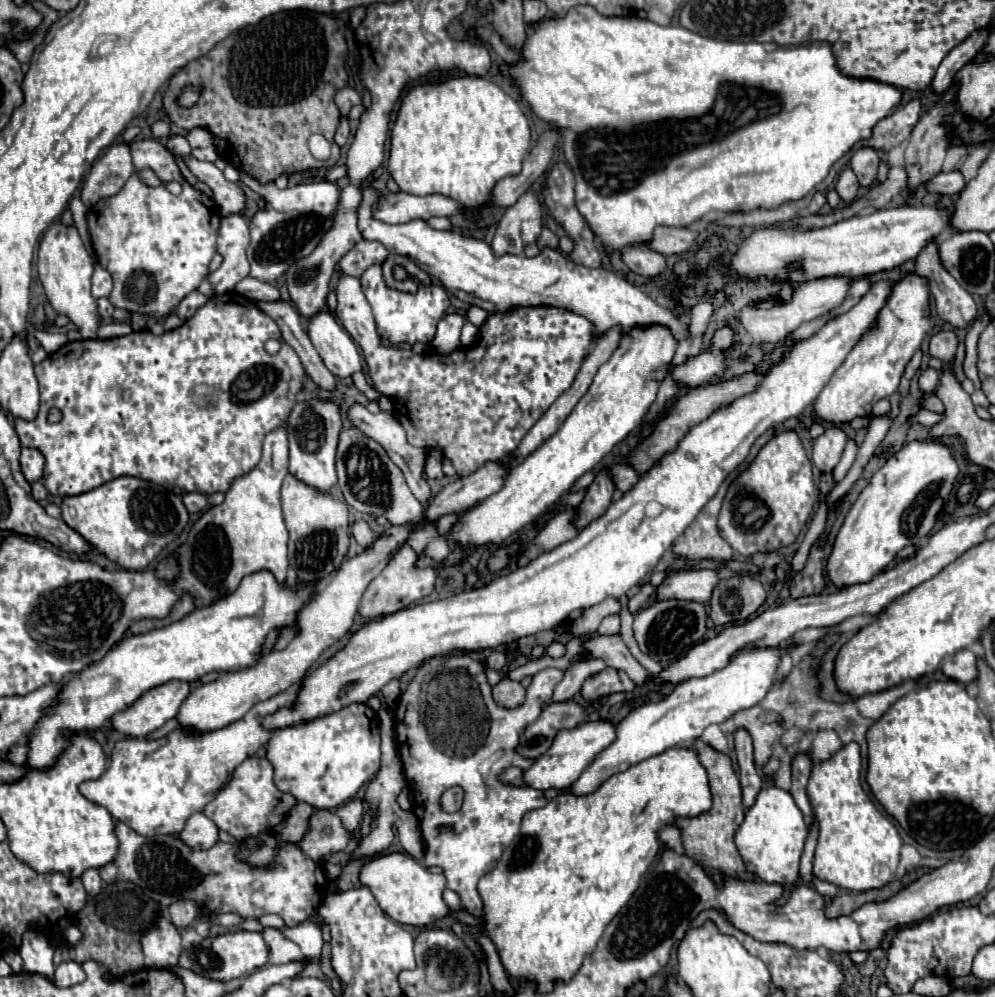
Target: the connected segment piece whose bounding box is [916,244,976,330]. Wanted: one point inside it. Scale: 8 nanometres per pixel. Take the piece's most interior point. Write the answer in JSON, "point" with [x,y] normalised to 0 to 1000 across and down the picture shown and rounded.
{"point":[960,307]}

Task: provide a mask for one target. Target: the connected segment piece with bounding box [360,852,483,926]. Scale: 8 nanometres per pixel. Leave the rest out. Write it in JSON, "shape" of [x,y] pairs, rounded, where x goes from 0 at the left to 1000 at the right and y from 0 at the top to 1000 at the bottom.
{"shape":[[[398,855],[398,857],[388,857],[388,859],[376,861],[372,867],[368,867],[362,873],[362,883],[366,889],[370,889],[374,893],[382,911],[400,927],[430,929],[438,923],[444,923],[446,919],[456,919],[461,925],[469,928],[485,925],[484,920],[475,920],[468,915],[452,913],[444,901],[444,897],[448,893],[448,879],[434,877],[430,871],[426,871],[422,865],[418,865],[412,857]]]}

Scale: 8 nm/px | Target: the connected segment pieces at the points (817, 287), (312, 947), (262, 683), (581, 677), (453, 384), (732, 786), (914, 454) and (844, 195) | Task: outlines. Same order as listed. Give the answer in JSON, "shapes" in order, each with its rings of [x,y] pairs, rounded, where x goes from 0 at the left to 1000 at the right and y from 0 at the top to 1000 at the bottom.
{"shapes":[[[[832,277],[832,279],[816,281],[812,285],[802,285],[798,289],[798,295],[796,295],[796,299],[792,303],[780,303],[776,309],[762,309],[760,307],[762,303],[748,305],[742,311],[740,321],[754,335],[756,343],[760,343],[760,345],[770,345],[770,343],[780,345],[780,343],[786,343],[806,323],[820,321],[820,319],[832,315],[834,311],[842,309],[848,303],[848,299],[850,299],[852,289],[854,289],[854,279],[848,279],[848,277]]],[[[318,915],[310,923],[302,925],[299,929],[295,929],[295,931],[283,931],[281,935],[289,943],[293,943],[295,947],[299,947],[306,959],[314,959],[316,963],[322,963],[322,953],[324,953],[324,947],[326,947],[324,929],[326,929],[326,923]]],[[[410,524],[406,528],[392,528],[386,532],[376,546],[372,546],[364,556],[352,560],[346,564],[338,576],[332,580],[332,584],[310,604],[304,608],[295,622],[297,638],[295,642],[285,650],[277,652],[277,642],[281,638],[279,632],[273,632],[267,638],[267,644],[263,648],[263,654],[255,668],[237,672],[237,674],[225,674],[219,682],[199,688],[191,698],[183,704],[177,722],[179,728],[197,736],[207,736],[221,732],[229,728],[231,724],[237,724],[241,718],[245,718],[255,706],[269,702],[281,694],[285,694],[289,688],[304,682],[308,672],[324,658],[328,650],[332,650],[336,644],[340,644],[354,628],[356,618],[360,614],[360,606],[370,590],[370,586],[390,568],[390,564],[396,560],[396,556],[410,544],[412,536],[420,528],[416,524]]],[[[593,658],[593,660],[585,660],[585,662],[581,662],[581,664],[577,664],[577,666],[567,674],[567,680],[565,680],[565,684],[559,688],[555,702],[557,702],[557,704],[575,702],[575,700],[583,694],[585,686],[587,686],[591,680],[601,678],[607,670],[609,670],[609,666],[607,666],[605,660],[595,660],[595,658]]],[[[344,275],[340,285],[338,285],[338,299],[340,299],[340,307],[338,307],[338,319],[344,323],[344,327],[350,331],[350,335],[356,339],[358,345],[362,345],[362,349],[366,351],[366,359],[370,363],[370,369],[372,369],[372,377],[374,377],[374,383],[376,383],[376,389],[382,391],[386,397],[394,399],[396,403],[404,405],[404,415],[398,415],[398,419],[402,421],[402,425],[406,427],[408,435],[410,435],[410,443],[416,445],[416,447],[424,447],[424,449],[442,449],[446,453],[446,457],[450,457],[460,473],[460,477],[472,477],[476,475],[480,469],[484,469],[488,463],[503,463],[507,461],[509,457],[513,457],[519,447],[523,445],[523,441],[527,439],[527,435],[545,419],[545,415],[577,385],[577,379],[579,379],[579,373],[583,371],[585,367],[585,361],[587,357],[591,355],[593,351],[593,337],[595,337],[595,325],[581,317],[581,315],[575,315],[575,313],[569,313],[569,311],[561,311],[561,309],[521,309],[521,311],[515,311],[515,313],[509,313],[509,315],[492,315],[490,323],[482,329],[482,337],[480,337],[480,343],[472,349],[462,349],[458,353],[454,353],[448,361],[440,355],[434,355],[430,353],[428,357],[426,355],[414,355],[414,351],[402,351],[402,349],[388,349],[382,345],[382,337],[378,333],[378,325],[376,321],[372,319],[372,305],[370,301],[366,299],[364,295],[364,289],[362,289],[362,283],[360,279],[354,279],[354,277],[348,277]]],[[[699,742],[697,744],[697,752],[702,756],[702,762],[704,766],[710,770],[712,774],[712,784],[714,784],[714,792],[716,792],[716,800],[718,800],[718,806],[716,806],[716,812],[699,818],[699,820],[679,820],[677,822],[677,828],[683,832],[683,839],[685,839],[685,847],[687,847],[687,853],[691,859],[704,863],[704,867],[718,879],[720,885],[724,885],[722,881],[722,873],[728,875],[728,877],[734,877],[734,879],[740,879],[744,883],[760,883],[760,879],[756,879],[742,853],[740,853],[740,847],[738,847],[738,837],[742,832],[742,828],[746,826],[748,822],[748,808],[746,808],[746,796],[744,796],[744,784],[740,780],[740,774],[736,770],[736,764],[730,756],[718,752],[716,748],[708,746],[706,742]]],[[[921,441],[907,447],[907,451],[901,453],[876,477],[872,487],[864,493],[862,502],[850,516],[848,526],[844,528],[838,548],[836,548],[836,554],[832,558],[832,566],[830,566],[832,582],[840,590],[874,584],[880,576],[890,572],[890,568],[898,562],[903,552],[907,552],[909,548],[915,548],[915,546],[919,546],[919,548],[925,546],[927,540],[931,540],[933,534],[937,532],[941,518],[949,508],[949,497],[953,497],[961,485],[961,477],[963,477],[963,465],[951,447],[947,447],[943,443],[921,443]]],[[[850,169],[850,171],[844,175],[842,183],[840,183],[840,193],[844,195],[846,203],[854,205],[854,203],[860,199],[862,189],[864,189],[864,185],[862,185],[862,181],[860,181],[858,173],[856,173],[854,169]]]]}

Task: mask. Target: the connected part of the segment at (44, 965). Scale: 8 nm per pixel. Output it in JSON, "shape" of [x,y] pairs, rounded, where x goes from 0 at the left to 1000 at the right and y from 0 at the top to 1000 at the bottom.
{"shape":[[[28,933],[24,937],[22,949],[20,949],[20,959],[24,963],[24,971],[30,977],[40,977],[46,983],[54,983],[54,951],[50,943],[36,933]]]}

